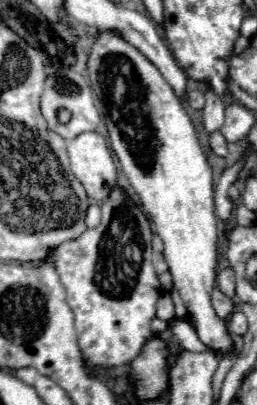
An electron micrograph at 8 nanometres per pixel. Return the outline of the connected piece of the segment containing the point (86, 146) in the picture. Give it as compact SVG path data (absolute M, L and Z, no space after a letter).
M96 131L82 133L68 143L68 155L70 169L84 185L88 197L94 201L104 201L116 187L118 179L106 139Z

